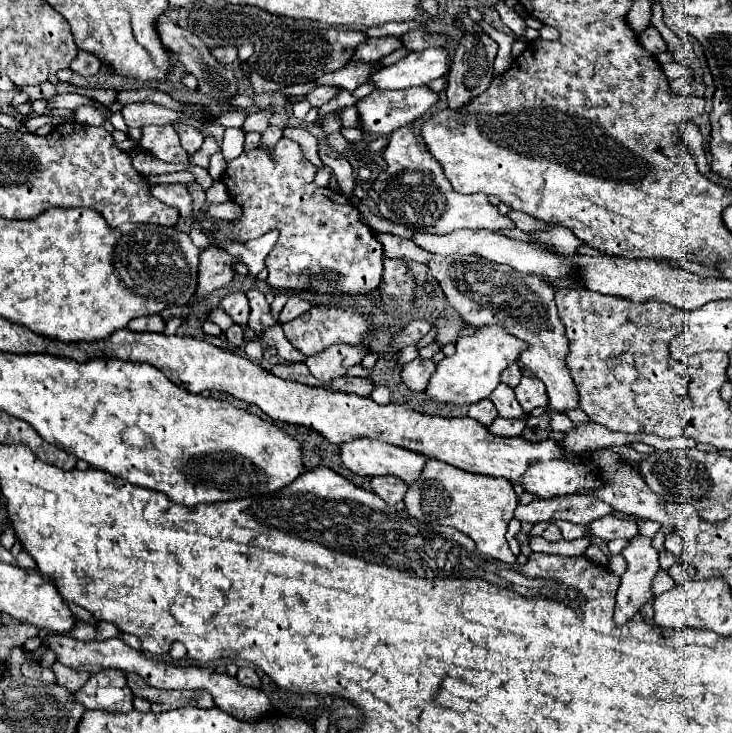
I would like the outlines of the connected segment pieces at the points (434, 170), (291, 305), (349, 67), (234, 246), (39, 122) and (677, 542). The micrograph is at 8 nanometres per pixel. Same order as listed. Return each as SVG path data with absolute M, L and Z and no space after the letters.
M410 126L398 128L398 132L394 132L390 136L388 146L382 150L382 158L384 158L384 168L378 174L378 178L372 182L372 190L378 194L378 210L384 218L392 220L394 224L404 224L408 228L412 228L414 232L430 232L430 234L448 234L454 230L462 230L462 228L486 228L486 230L502 230L502 228L514 228L514 224L510 222L508 216L502 216L498 212L496 206L492 206L486 198L486 194L458 194L450 182L446 182L446 176L442 174L442 168L430 158L430 152L426 150L426 146L422 142L416 140L416 136L412 134Z
M292 296L288 302L286 302L286 306L282 308L282 312L278 314L278 322L282 324L282 322L290 322L290 320L294 320L298 314L302 314L302 312L306 312L306 310L310 310L312 306L308 304L308 302L304 302L302 298L298 298L298 296Z
M350 62L344 68L324 74L322 78L318 78L318 84L330 84L330 86L342 86L346 90L356 90L358 86L362 86L366 82L366 74L374 72L374 64L358 64L358 62Z
M212 220L204 222L203 226L206 226L208 230L212 230L216 242L218 242L230 256L234 256L238 262L246 264L248 274L250 274L252 278L256 278L256 274L264 270L264 258L268 256L268 252L274 248L274 244L276 244L276 240L278 240L278 232L274 230L274 232L264 234L262 238L256 238L256 240L250 240L250 242L240 244L240 242L230 242L224 234L220 234L220 232L214 228L214 222L212 222Z
M32 116L32 118L28 118L28 120L22 120L22 124L30 130L30 132L36 132L40 126L44 126L44 124L54 124L54 126L58 126L58 124L62 124L62 122L66 122L64 118L60 118L60 116Z
M671 532L666 536L664 546L668 551L672 552L677 561L682 564L681 554L683 546L681 538L677 534Z

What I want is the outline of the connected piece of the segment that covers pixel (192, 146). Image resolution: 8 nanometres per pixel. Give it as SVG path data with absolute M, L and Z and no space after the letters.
M174 124L174 130L178 132L180 142L182 142L182 148L188 154L194 154L196 150L200 150L200 146L204 142L204 136L202 136L202 132L198 128L188 126L188 124Z

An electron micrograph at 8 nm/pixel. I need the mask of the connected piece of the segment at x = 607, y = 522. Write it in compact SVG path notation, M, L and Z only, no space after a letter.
M602 516L598 520L594 520L590 524L590 532L602 540L614 540L614 538L626 538L632 540L636 538L638 532L638 524L634 522L626 522L626 520L618 520L614 516Z

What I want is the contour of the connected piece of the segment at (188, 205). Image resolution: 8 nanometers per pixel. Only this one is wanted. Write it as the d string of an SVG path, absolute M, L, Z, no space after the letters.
M162 184L154 186L152 194L162 200L168 206L176 206L180 210L180 216L186 220L194 222L194 212L192 212L192 196L188 192L188 184Z

